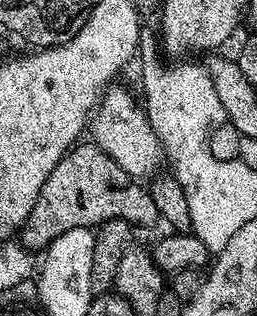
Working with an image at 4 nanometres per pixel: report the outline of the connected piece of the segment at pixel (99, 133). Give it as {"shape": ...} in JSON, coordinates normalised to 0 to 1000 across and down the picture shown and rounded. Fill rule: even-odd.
{"shape":[[[420,275],[405,288],[401,313],[358,364],[346,392],[346,418],[362,424],[358,446],[521,566],[599,560],[646,509],[626,443],[599,424],[560,339],[537,320],[529,329],[486,282],[447,275]]]}

